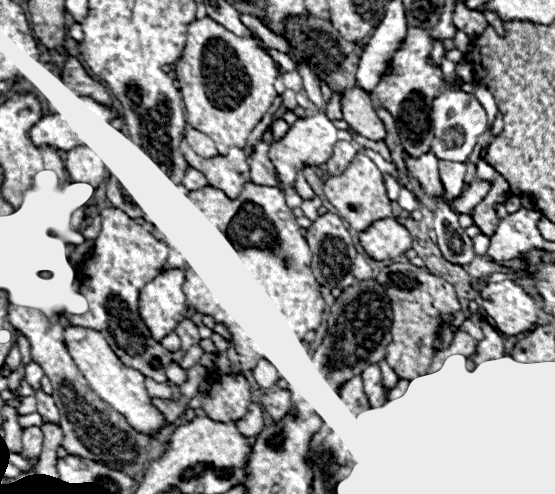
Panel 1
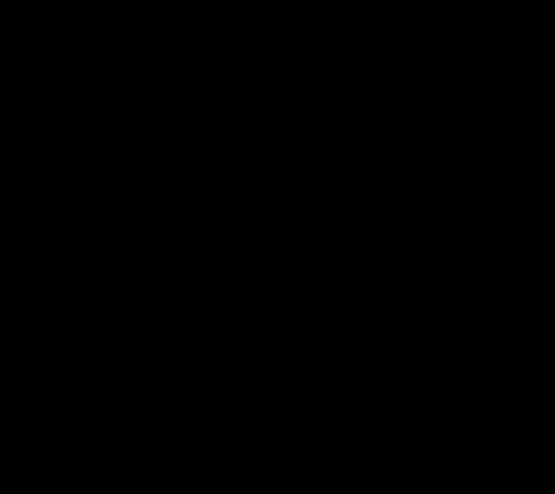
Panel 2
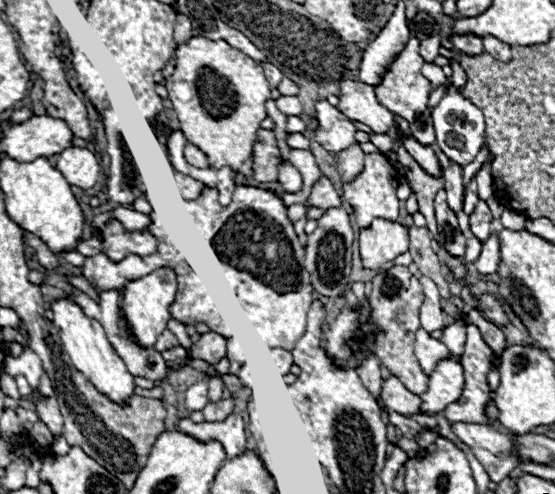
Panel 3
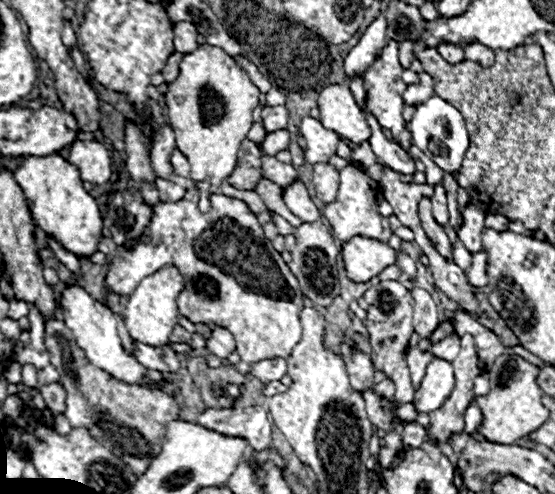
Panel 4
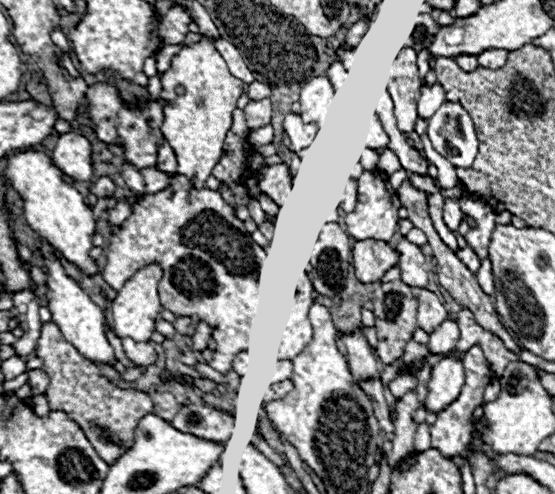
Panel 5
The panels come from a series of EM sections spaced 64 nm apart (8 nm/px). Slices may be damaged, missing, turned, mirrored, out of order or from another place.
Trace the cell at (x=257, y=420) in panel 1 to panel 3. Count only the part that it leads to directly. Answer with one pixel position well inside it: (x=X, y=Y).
(x=233, y=433)

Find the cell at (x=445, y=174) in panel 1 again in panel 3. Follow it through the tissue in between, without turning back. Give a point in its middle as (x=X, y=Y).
(x=453, y=182)

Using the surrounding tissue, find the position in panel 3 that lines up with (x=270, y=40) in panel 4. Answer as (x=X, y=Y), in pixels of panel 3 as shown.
(x=274, y=32)

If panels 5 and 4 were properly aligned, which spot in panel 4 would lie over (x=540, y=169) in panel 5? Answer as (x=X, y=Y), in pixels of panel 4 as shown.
(x=529, y=169)

